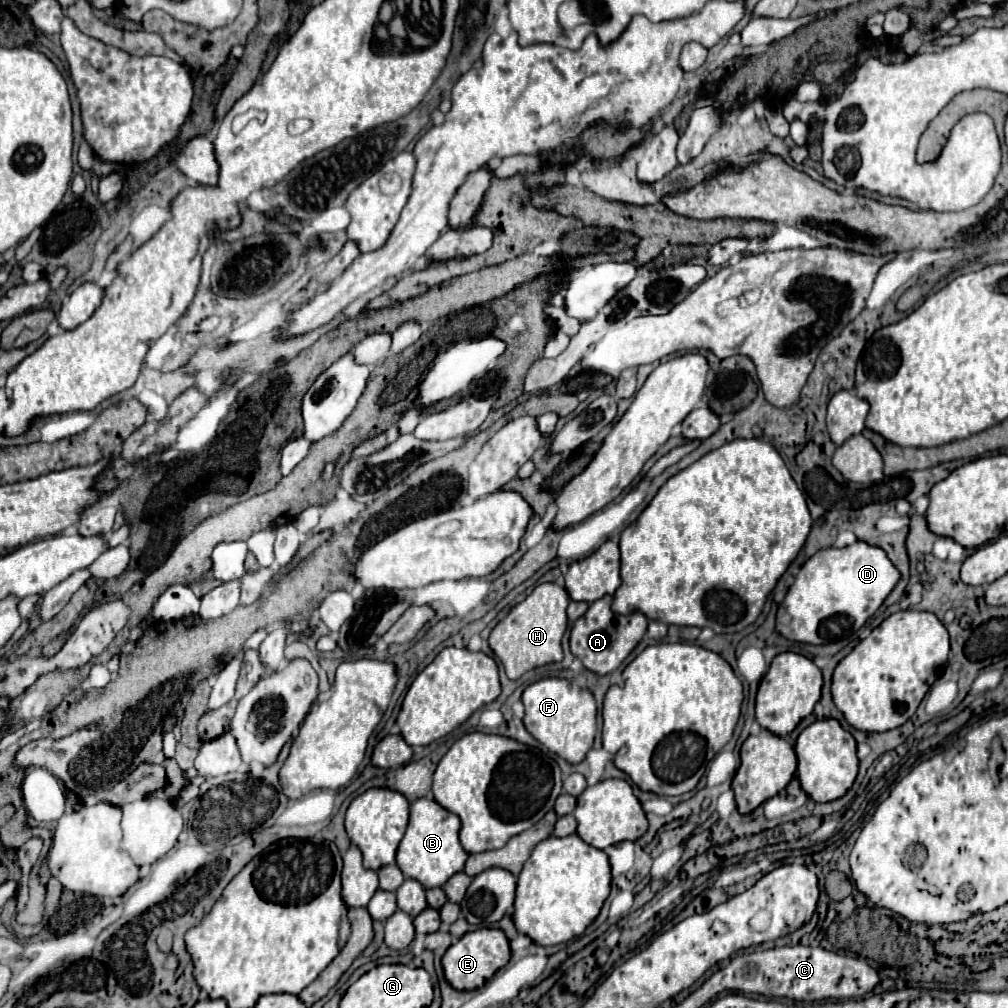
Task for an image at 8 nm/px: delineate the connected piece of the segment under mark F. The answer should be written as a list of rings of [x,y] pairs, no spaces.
[[[558,677],[540,679],[524,689],[522,703],[526,709],[524,725],[534,739],[568,763],[580,763],[586,757],[596,735],[596,703],[588,689]]]

